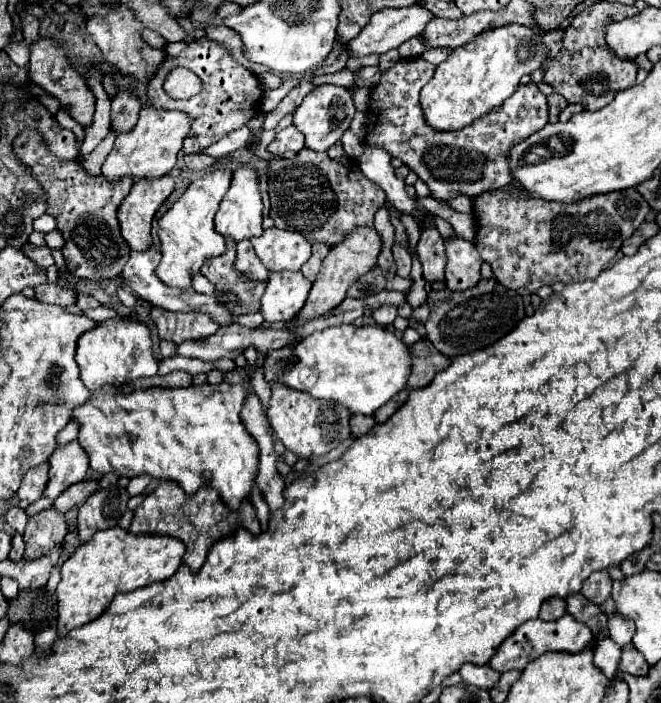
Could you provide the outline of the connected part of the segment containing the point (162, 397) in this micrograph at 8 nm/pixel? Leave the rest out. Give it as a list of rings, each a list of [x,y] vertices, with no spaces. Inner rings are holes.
[[[250,380],[238,384],[222,382],[216,386],[192,384],[188,388],[148,388],[130,394],[120,394],[120,388],[104,388],[102,392],[94,392],[90,400],[74,412],[74,420],[80,422],[78,442],[90,456],[90,468],[102,476],[116,474],[134,478],[146,474],[152,480],[172,480],[186,492],[186,496],[194,496],[206,486],[216,490],[230,510],[238,510],[252,494],[260,464],[258,444],[252,440],[240,418],[250,392],[254,392]],[[206,472],[210,474],[210,480],[206,480]]]

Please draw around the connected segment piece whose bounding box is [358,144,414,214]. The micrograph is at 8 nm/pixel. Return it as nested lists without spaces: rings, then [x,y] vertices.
[[[364,144],[364,154],[358,160],[360,170],[366,178],[374,180],[388,196],[388,200],[404,214],[414,212],[414,200],[404,190],[404,180],[398,180],[394,176],[394,168],[390,166],[390,154],[384,148],[374,148],[370,144]]]

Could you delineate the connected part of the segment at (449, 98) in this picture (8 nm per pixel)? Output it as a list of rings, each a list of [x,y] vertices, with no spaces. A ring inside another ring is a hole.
[[[508,24],[496,30],[486,30],[478,40],[456,48],[448,60],[444,60],[434,78],[422,88],[420,104],[426,122],[440,132],[456,132],[470,126],[474,120],[492,112],[508,96],[512,96],[524,74],[532,74],[540,68],[548,48],[542,44],[536,30],[520,24]]]

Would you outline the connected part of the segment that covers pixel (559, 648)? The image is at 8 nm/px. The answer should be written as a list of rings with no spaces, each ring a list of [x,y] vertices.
[[[564,614],[562,618],[554,620],[554,622],[546,622],[546,620],[530,620],[530,622],[524,622],[522,626],[516,628],[516,632],[512,636],[508,636],[500,648],[496,650],[496,654],[492,656],[490,660],[490,666],[496,670],[496,672],[506,672],[506,670],[524,670],[528,662],[536,660],[538,656],[546,654],[546,652],[566,652],[566,654],[578,654],[586,648],[590,648],[594,644],[594,632],[578,622],[574,616],[570,614]]]

